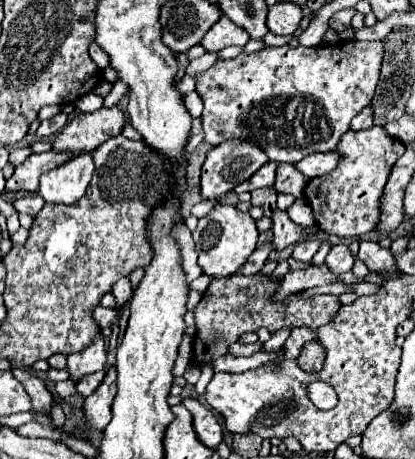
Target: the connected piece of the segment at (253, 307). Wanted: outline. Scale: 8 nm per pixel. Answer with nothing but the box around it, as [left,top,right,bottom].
[191,274,341,366]

